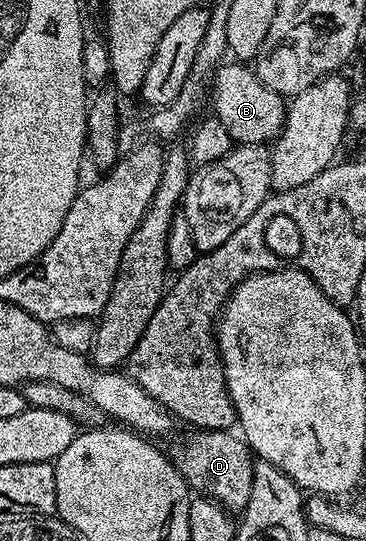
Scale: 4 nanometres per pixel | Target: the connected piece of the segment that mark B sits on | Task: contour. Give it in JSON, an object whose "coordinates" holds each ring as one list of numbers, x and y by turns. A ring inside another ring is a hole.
{"coordinates":[[221,64,210,77,214,115,236,145,267,146,275,142,284,128,285,98,262,84,247,64,231,64]]}

